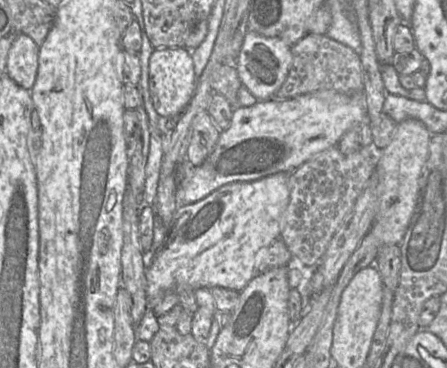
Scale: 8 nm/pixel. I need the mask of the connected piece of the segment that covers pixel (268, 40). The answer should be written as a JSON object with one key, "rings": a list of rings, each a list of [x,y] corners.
{"rings":[[[251,31],[245,34],[235,67],[242,85],[258,101],[273,98],[286,80],[293,61],[291,46],[278,37],[265,37]]]}

